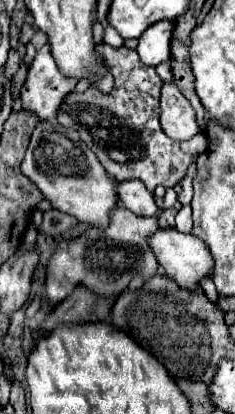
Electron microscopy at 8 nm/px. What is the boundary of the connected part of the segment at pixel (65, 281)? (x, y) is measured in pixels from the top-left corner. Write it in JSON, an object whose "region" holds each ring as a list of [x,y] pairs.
{"region":[[[115,208],[111,214],[111,222],[105,232],[87,230],[81,238],[71,242],[61,242],[57,252],[51,256],[47,266],[47,284],[45,296],[51,304],[59,304],[69,296],[75,284],[85,284],[105,296],[119,294],[127,288],[133,276],[141,274],[143,280],[151,280],[159,272],[159,262],[153,256],[147,240],[153,232],[159,230],[158,216],[137,216],[127,208]]]}

